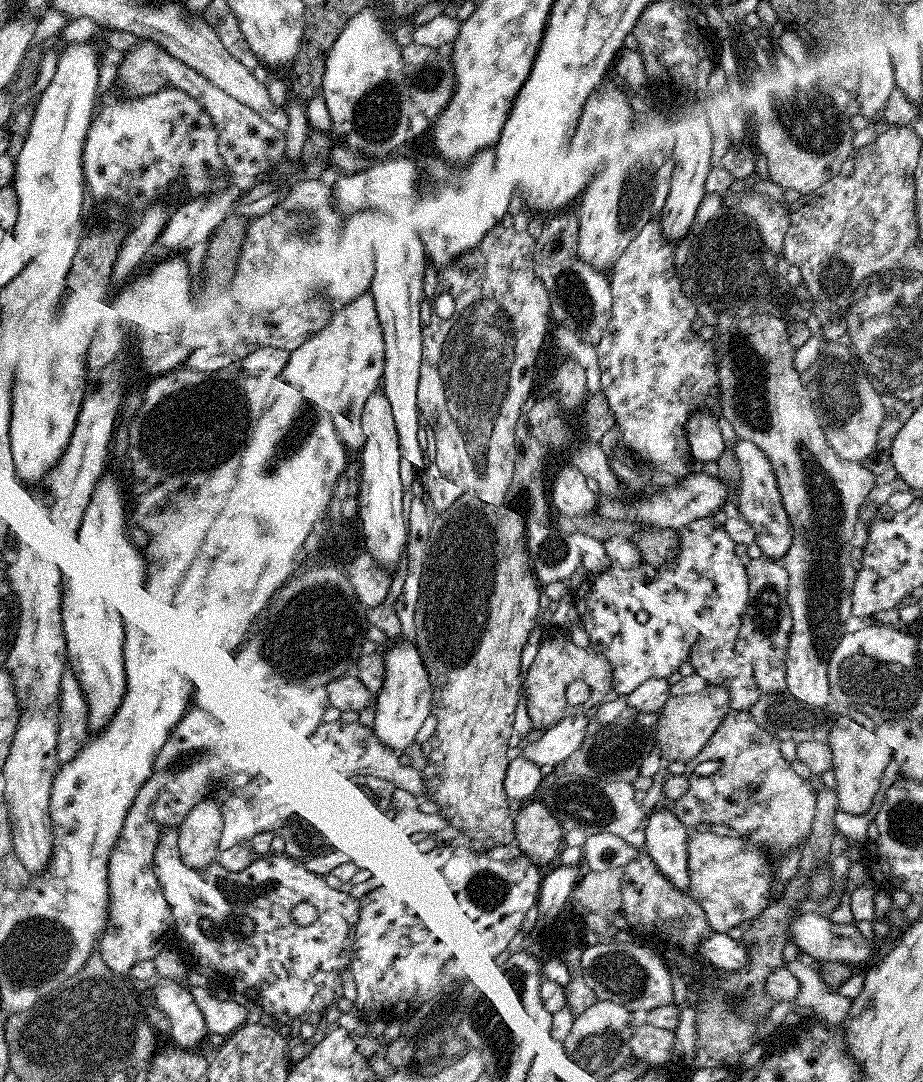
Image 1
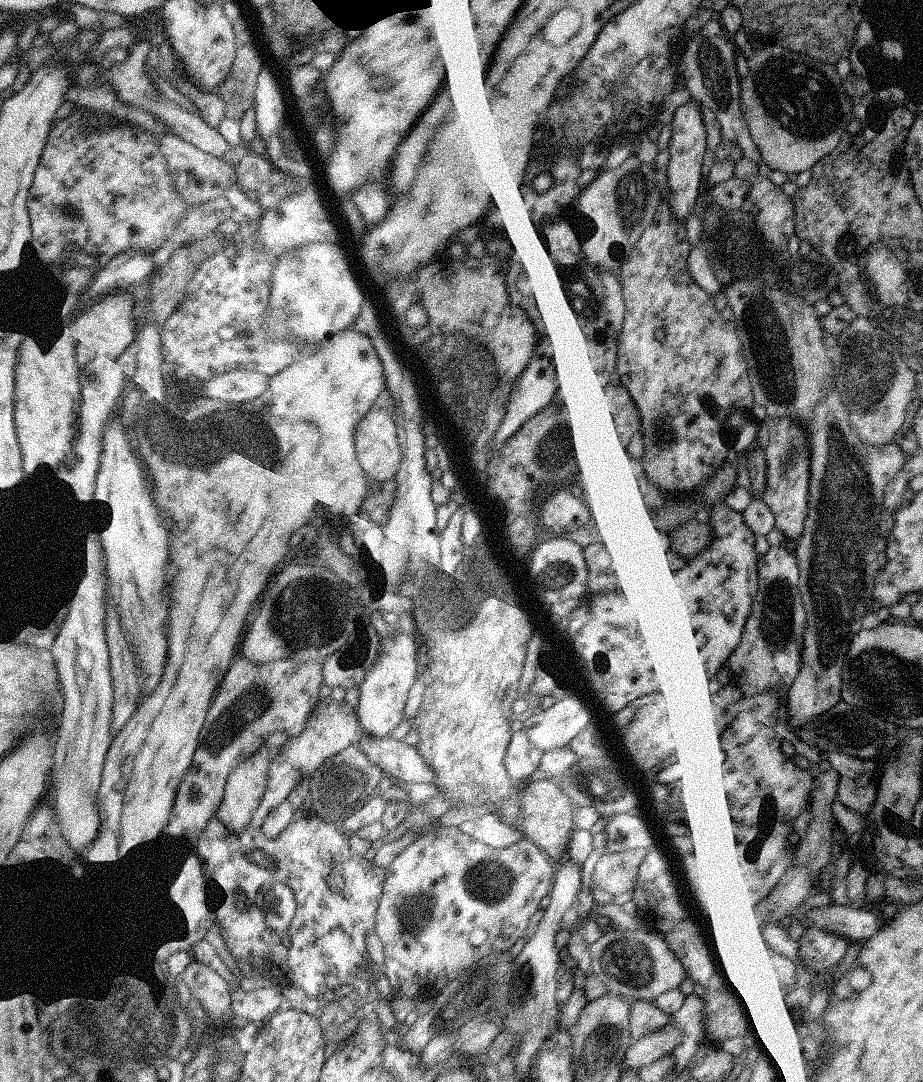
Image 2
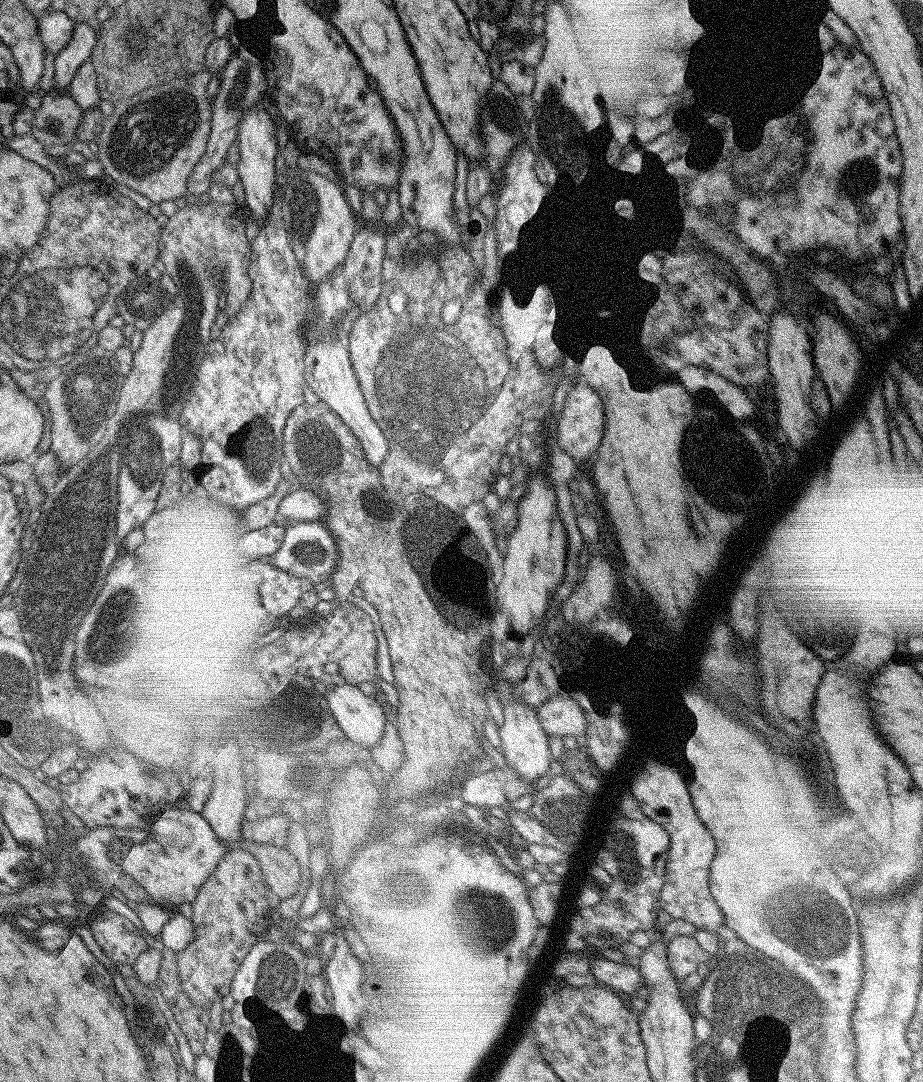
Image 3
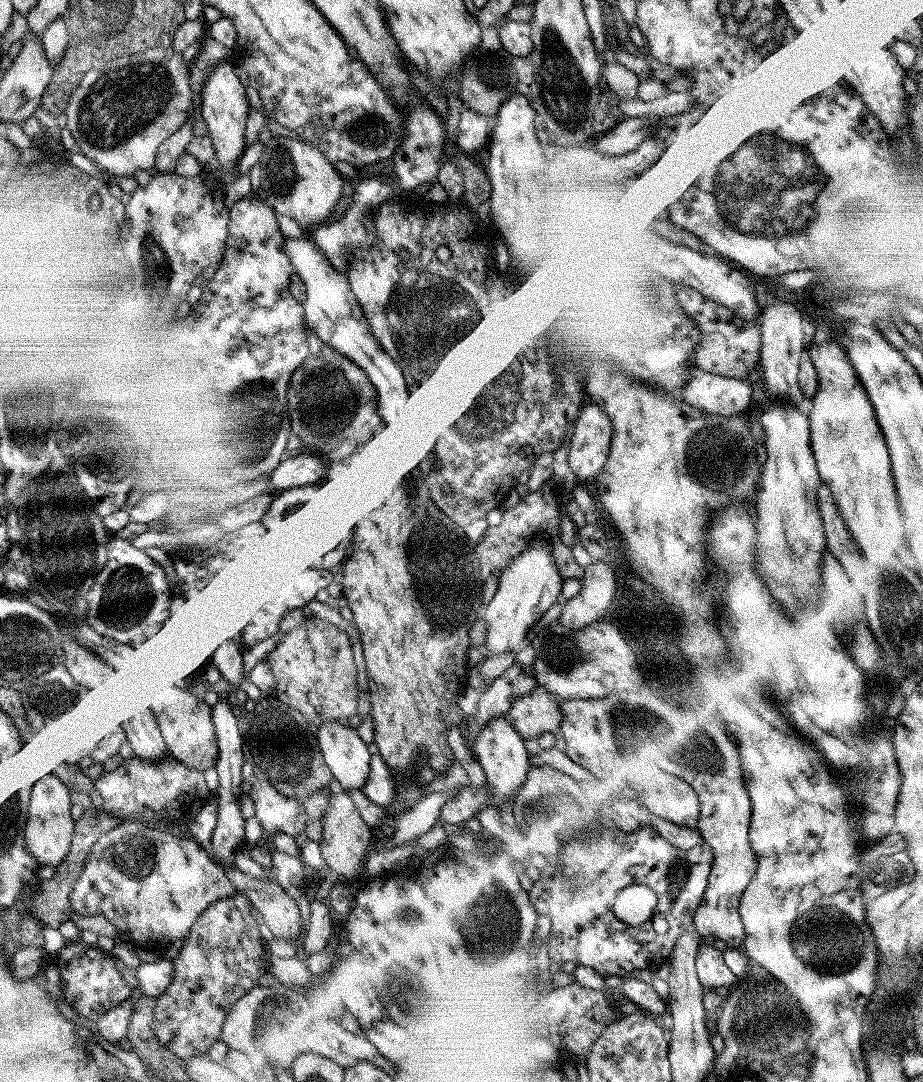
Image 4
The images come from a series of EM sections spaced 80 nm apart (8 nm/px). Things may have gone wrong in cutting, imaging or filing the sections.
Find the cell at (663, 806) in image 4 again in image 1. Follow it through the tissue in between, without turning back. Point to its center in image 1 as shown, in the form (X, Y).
(199, 834)

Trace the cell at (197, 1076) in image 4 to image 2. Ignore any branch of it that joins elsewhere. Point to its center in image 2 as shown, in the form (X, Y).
(652, 1047)

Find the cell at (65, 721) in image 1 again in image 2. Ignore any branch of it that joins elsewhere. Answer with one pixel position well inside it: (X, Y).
(123, 672)

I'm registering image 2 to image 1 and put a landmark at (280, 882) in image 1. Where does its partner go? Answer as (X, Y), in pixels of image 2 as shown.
(308, 850)

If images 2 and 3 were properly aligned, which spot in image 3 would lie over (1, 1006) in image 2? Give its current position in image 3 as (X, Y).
(889, 979)

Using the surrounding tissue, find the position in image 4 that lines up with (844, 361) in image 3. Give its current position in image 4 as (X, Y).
(834, 340)

